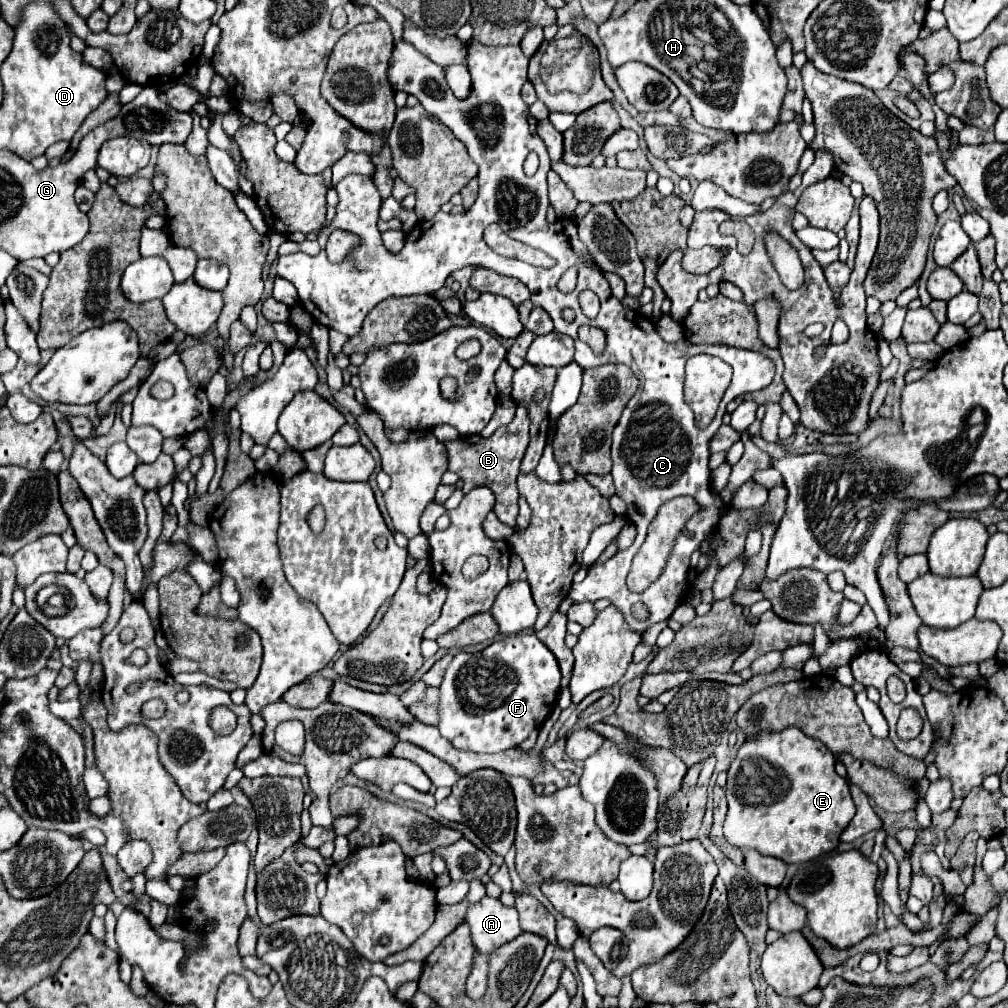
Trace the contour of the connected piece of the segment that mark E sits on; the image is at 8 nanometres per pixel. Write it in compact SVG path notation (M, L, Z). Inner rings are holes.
M785 728L781 732L759 732L749 736L737 750L727 772L727 820L723 834L729 844L741 850L757 850L763 856L785 860L787 864L815 860L837 848L839 836L847 822L855 816L855 804L847 782L835 772L833 752L819 740L805 736L799 728Z

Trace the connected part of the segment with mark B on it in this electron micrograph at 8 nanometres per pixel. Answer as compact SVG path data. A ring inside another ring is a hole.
M517 404L517 414L513 422L503 428L497 428L489 438L461 436L453 442L445 442L447 456L449 456L449 470L463 480L465 484L463 490L469 492L471 488L487 486L495 494L493 512L507 526L515 526L515 518L519 512L519 504L517 504L519 492L517 492L515 478L519 474L519 464L527 450L527 444L529 444L529 412L525 404Z

